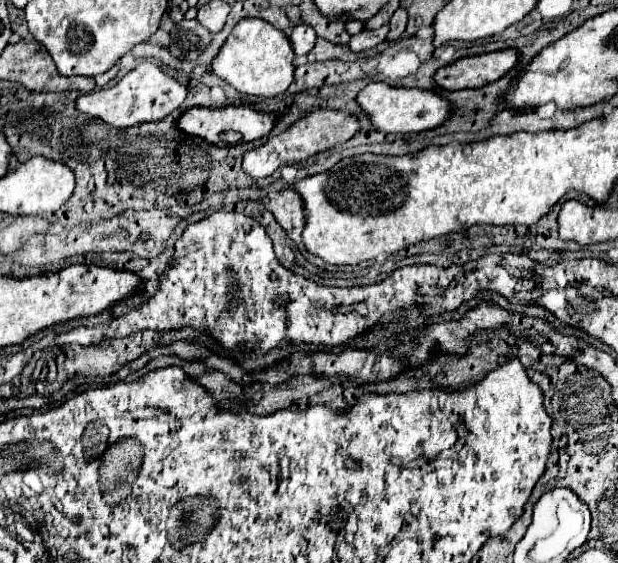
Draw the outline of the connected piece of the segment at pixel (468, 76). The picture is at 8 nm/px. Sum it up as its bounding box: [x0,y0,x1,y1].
[434,49,520,91]

